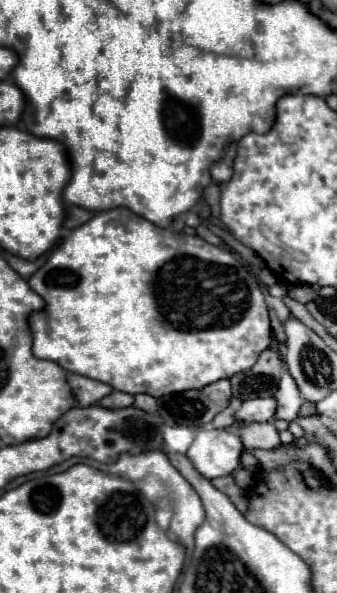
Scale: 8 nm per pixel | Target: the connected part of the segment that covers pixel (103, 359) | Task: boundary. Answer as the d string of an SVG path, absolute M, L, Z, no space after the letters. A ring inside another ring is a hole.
M125 207L101 211L101 213L93 215L81 227L73 229L71 235L67 235L51 251L47 263L27 279L27 283L45 301L45 307L41 311L33 311L29 315L29 329L31 329L31 337L33 337L33 355L37 359L55 361L59 367L63 367L69 373L79 373L79 375L85 375L89 379L103 381L103 383L111 385L113 389L125 391L125 393L131 393L131 395L149 393L153 397L163 397L163 395L169 395L169 393L175 393L175 391L199 389L199 387L205 387L207 383L215 383L219 379L229 379L235 373L251 369L255 365L257 357L273 341L265 297L263 297L257 281L235 259L235 255L231 251L225 251L217 245L211 245L201 237L175 233L171 229L159 229L157 225L147 221L145 217L135 215L131 209L125 209Z

